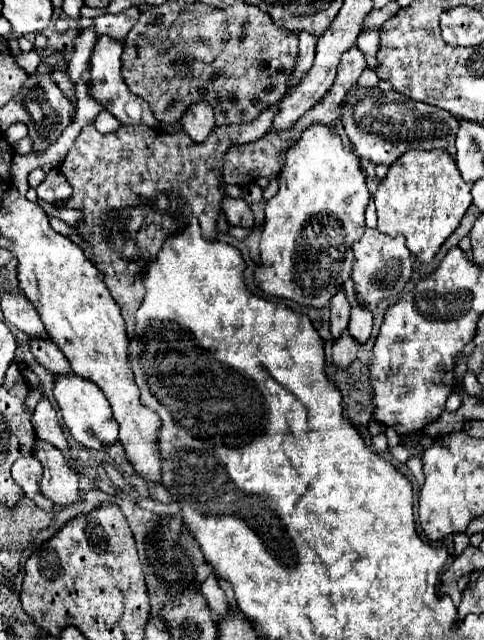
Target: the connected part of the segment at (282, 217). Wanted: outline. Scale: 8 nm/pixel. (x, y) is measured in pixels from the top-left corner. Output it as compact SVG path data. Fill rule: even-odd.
M310 125L300 141L286 151L286 163L278 175L278 183L278 193L266 203L266 223L260 241L262 265L254 273L256 281L268 295L292 299L308 307L326 307L352 273L352 243L362 237L364 229L364 209L370 191L360 171L360 159L344 147L332 125Z

